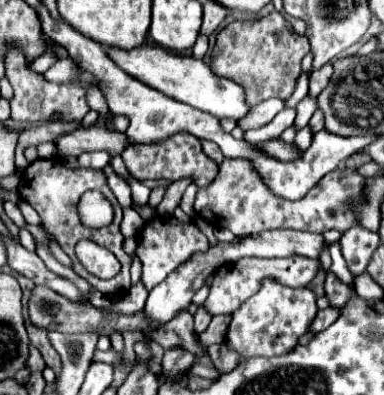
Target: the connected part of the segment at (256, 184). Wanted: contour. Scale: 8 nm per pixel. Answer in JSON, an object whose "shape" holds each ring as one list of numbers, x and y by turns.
{"shape":[[226,157,220,163,220,173,214,179,214,183,210,187,198,191,196,201,194,201,194,211,196,211,196,215,200,215,208,223,212,223,214,227,230,229,236,237,260,233,266,229,298,229,298,231,310,231,310,233,322,233,326,229,338,229,342,233,342,231,346,231,358,223,358,211,352,209,352,203,356,203,356,205,366,203,366,181,362,177,358,177,358,173,354,173,352,169,342,169,342,167,334,169,334,171,326,173,306,193,306,197,302,197,298,201,288,201,288,199,282,199,270,191,270,187,262,181,260,173,254,169,254,165,248,159,228,159]]}

